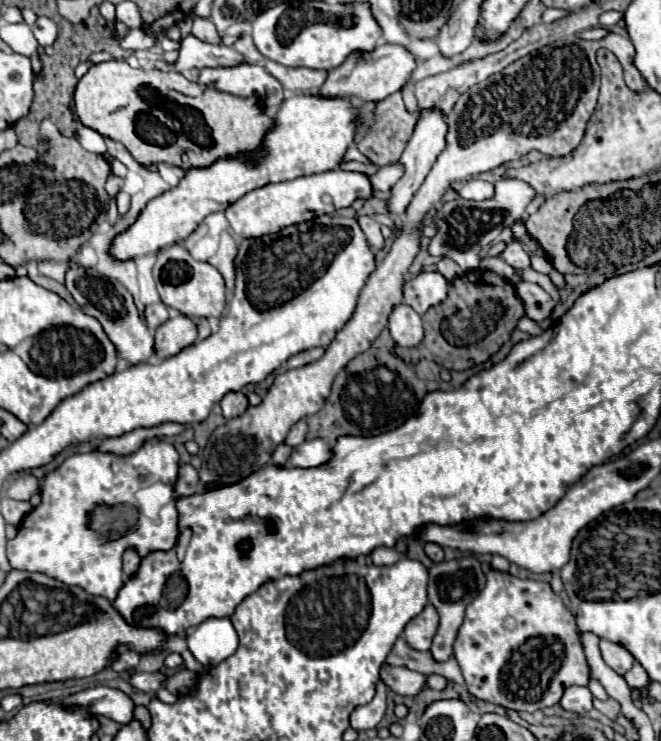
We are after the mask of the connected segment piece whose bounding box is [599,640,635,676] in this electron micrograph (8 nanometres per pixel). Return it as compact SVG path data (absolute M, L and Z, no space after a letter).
M601 640L599 644L601 648L601 654L603 654L603 660L607 662L609 668L613 668L617 674L625 674L627 670L631 670L635 658L631 656L631 652L615 642L609 642L609 640Z

